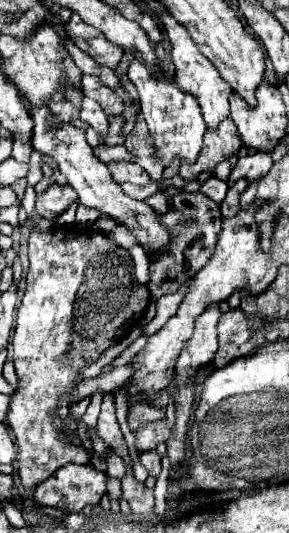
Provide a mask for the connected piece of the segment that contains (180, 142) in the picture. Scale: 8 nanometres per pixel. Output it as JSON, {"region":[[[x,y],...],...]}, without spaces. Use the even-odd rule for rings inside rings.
{"region":[[[131,61],[129,65],[129,81],[137,87],[139,97],[141,97],[141,115],[149,125],[149,133],[155,139],[155,157],[169,167],[173,159],[181,159],[187,163],[195,163],[197,155],[201,153],[203,145],[203,135],[207,131],[199,103],[195,97],[183,93],[175,81],[167,75],[159,77],[155,75],[145,63],[141,61]]]}

